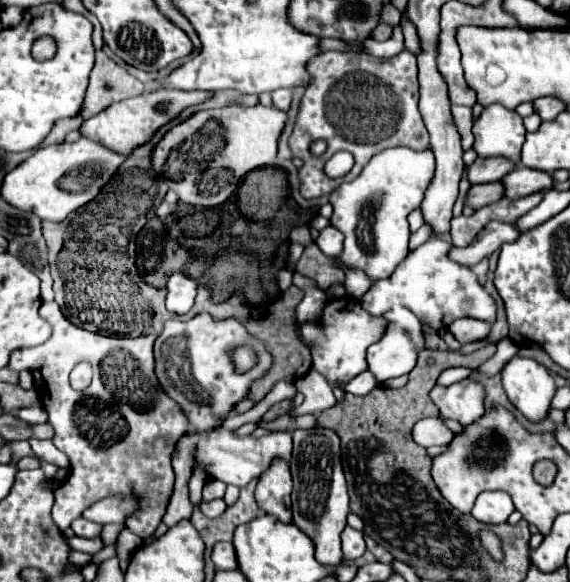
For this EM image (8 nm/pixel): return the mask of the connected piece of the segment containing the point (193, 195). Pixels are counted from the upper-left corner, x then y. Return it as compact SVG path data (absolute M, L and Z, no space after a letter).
M261 104L253 108L229 106L197 112L165 134L155 150L153 168L179 194L181 202L205 208L223 204L247 172L275 164L277 142L285 122L287 112Z

